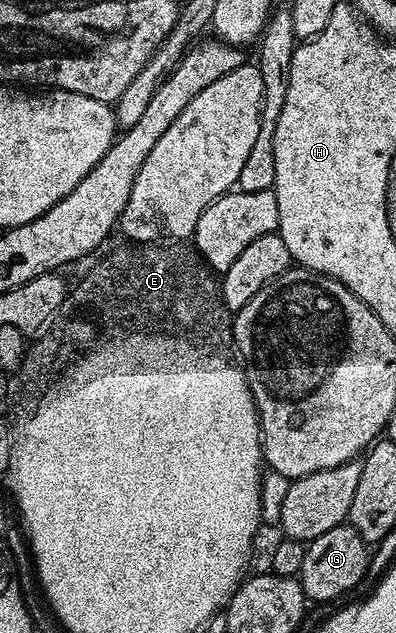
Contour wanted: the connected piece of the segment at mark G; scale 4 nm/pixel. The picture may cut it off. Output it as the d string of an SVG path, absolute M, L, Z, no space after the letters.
M350 522L342 523L307 544L305 565L301 565L297 578L308 600L327 603L364 582L368 560L369 544L363 540L361 533L357 533L357 529L351 527Z

